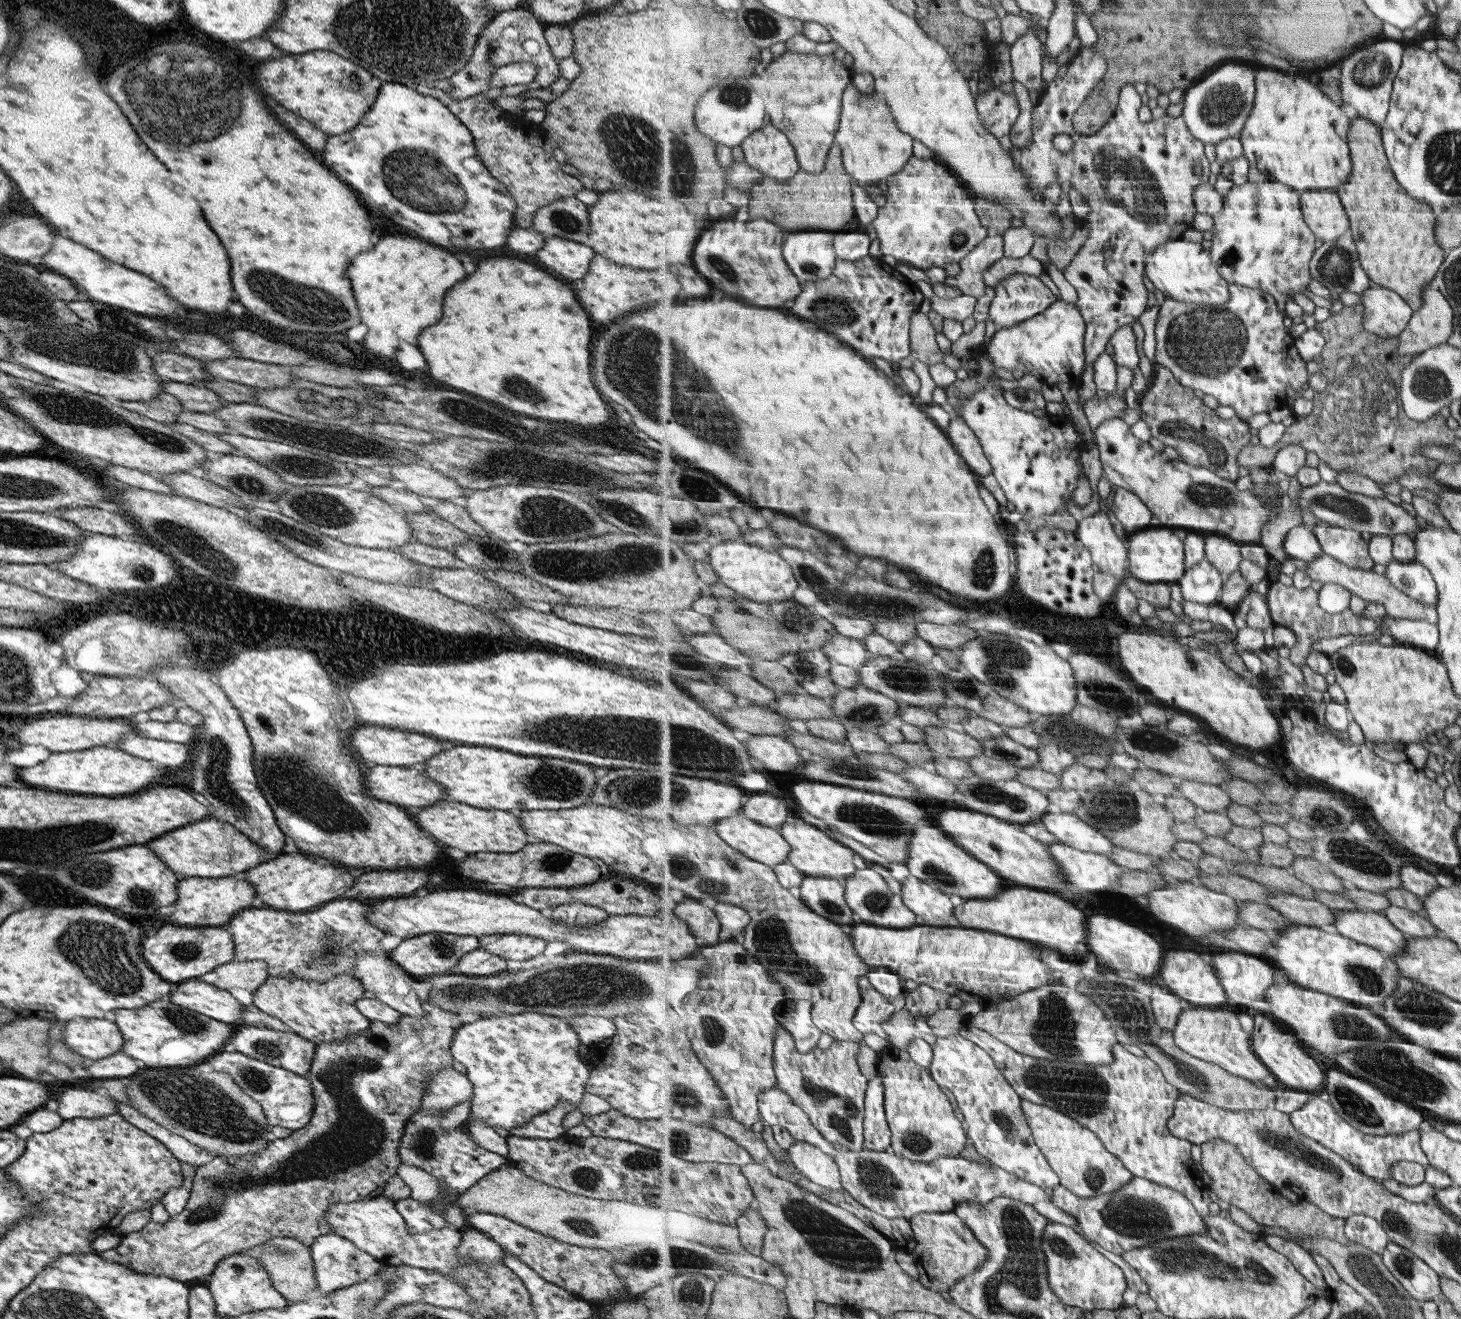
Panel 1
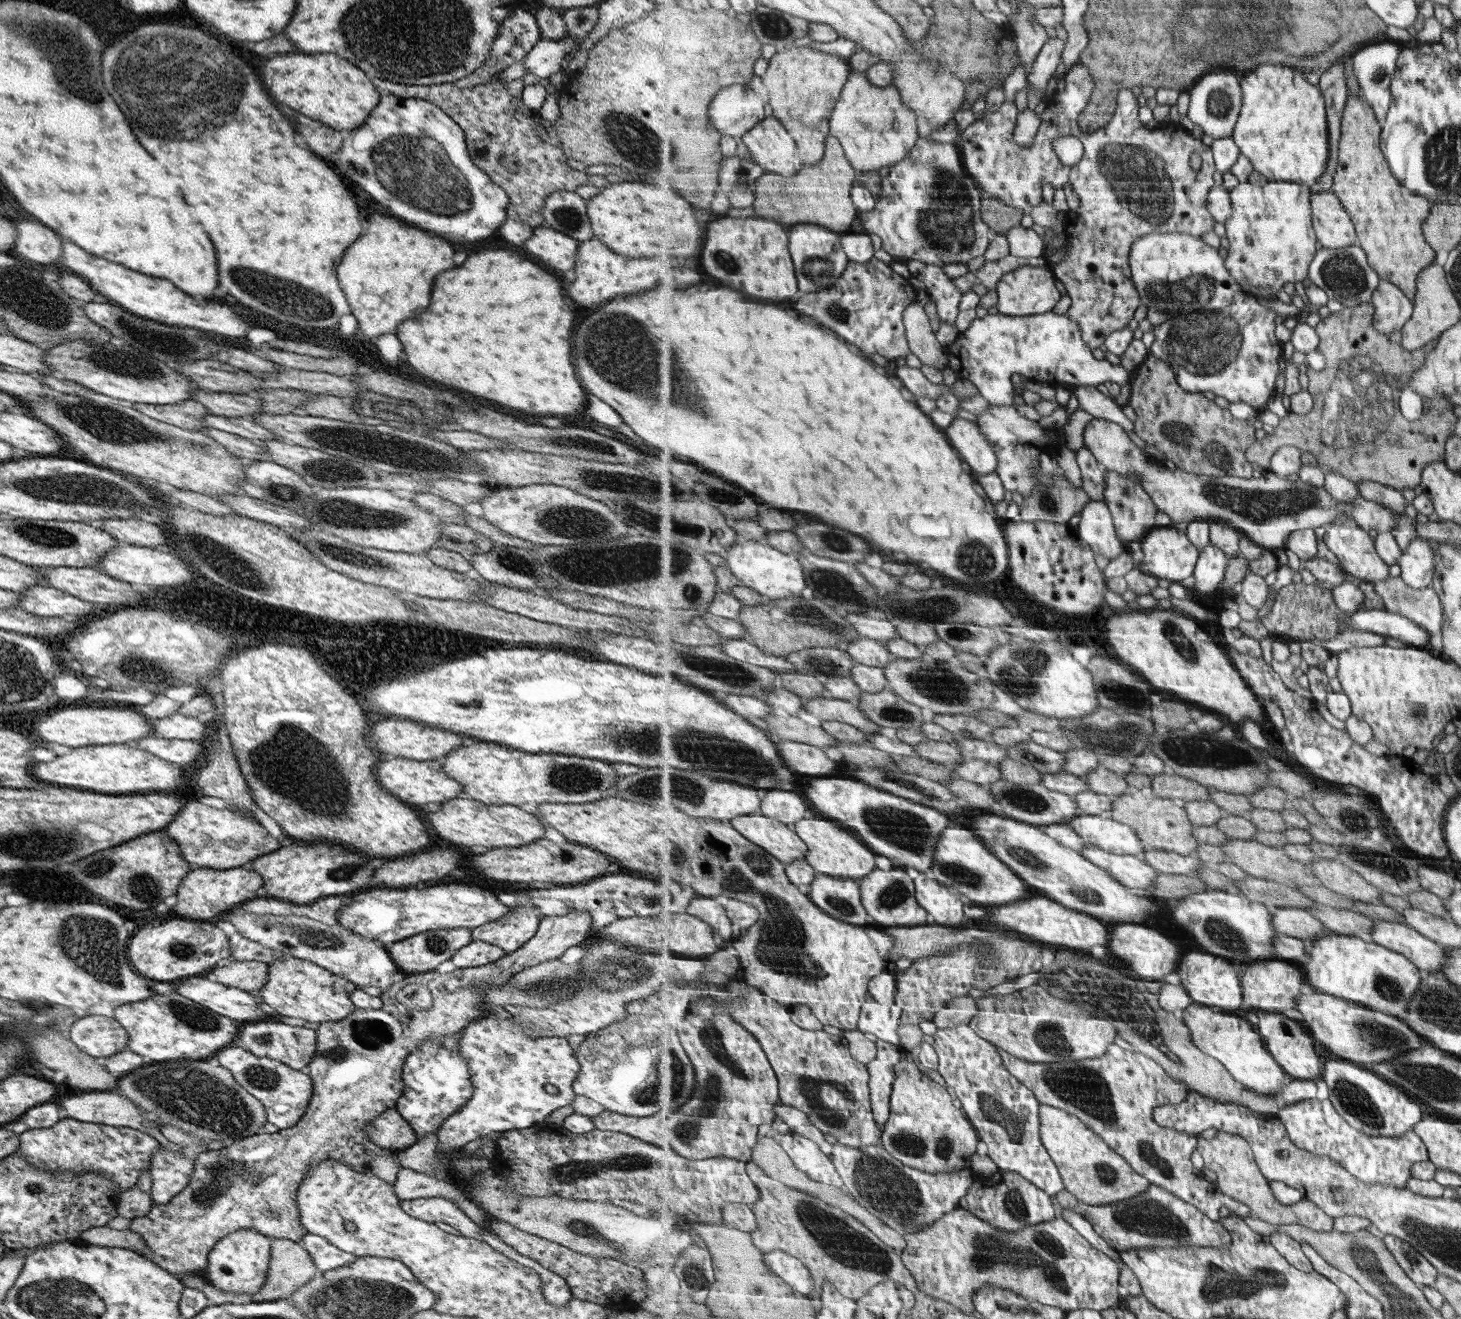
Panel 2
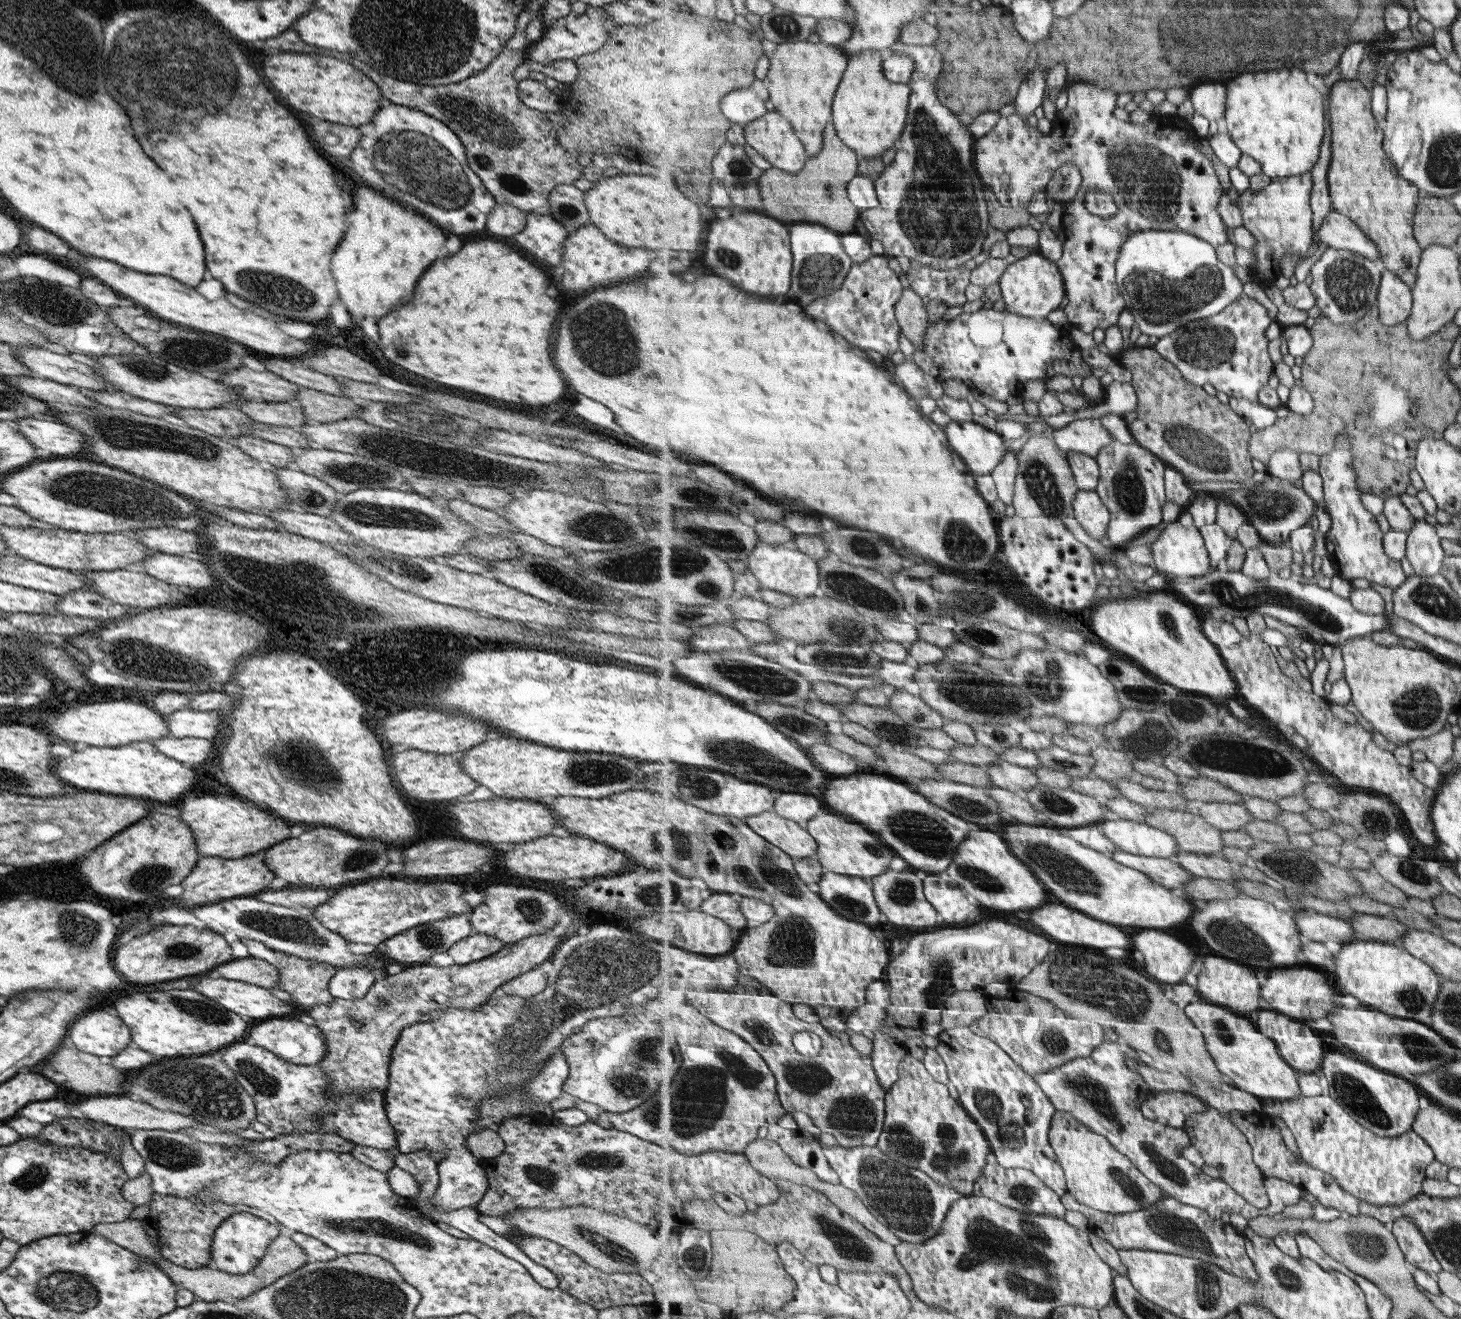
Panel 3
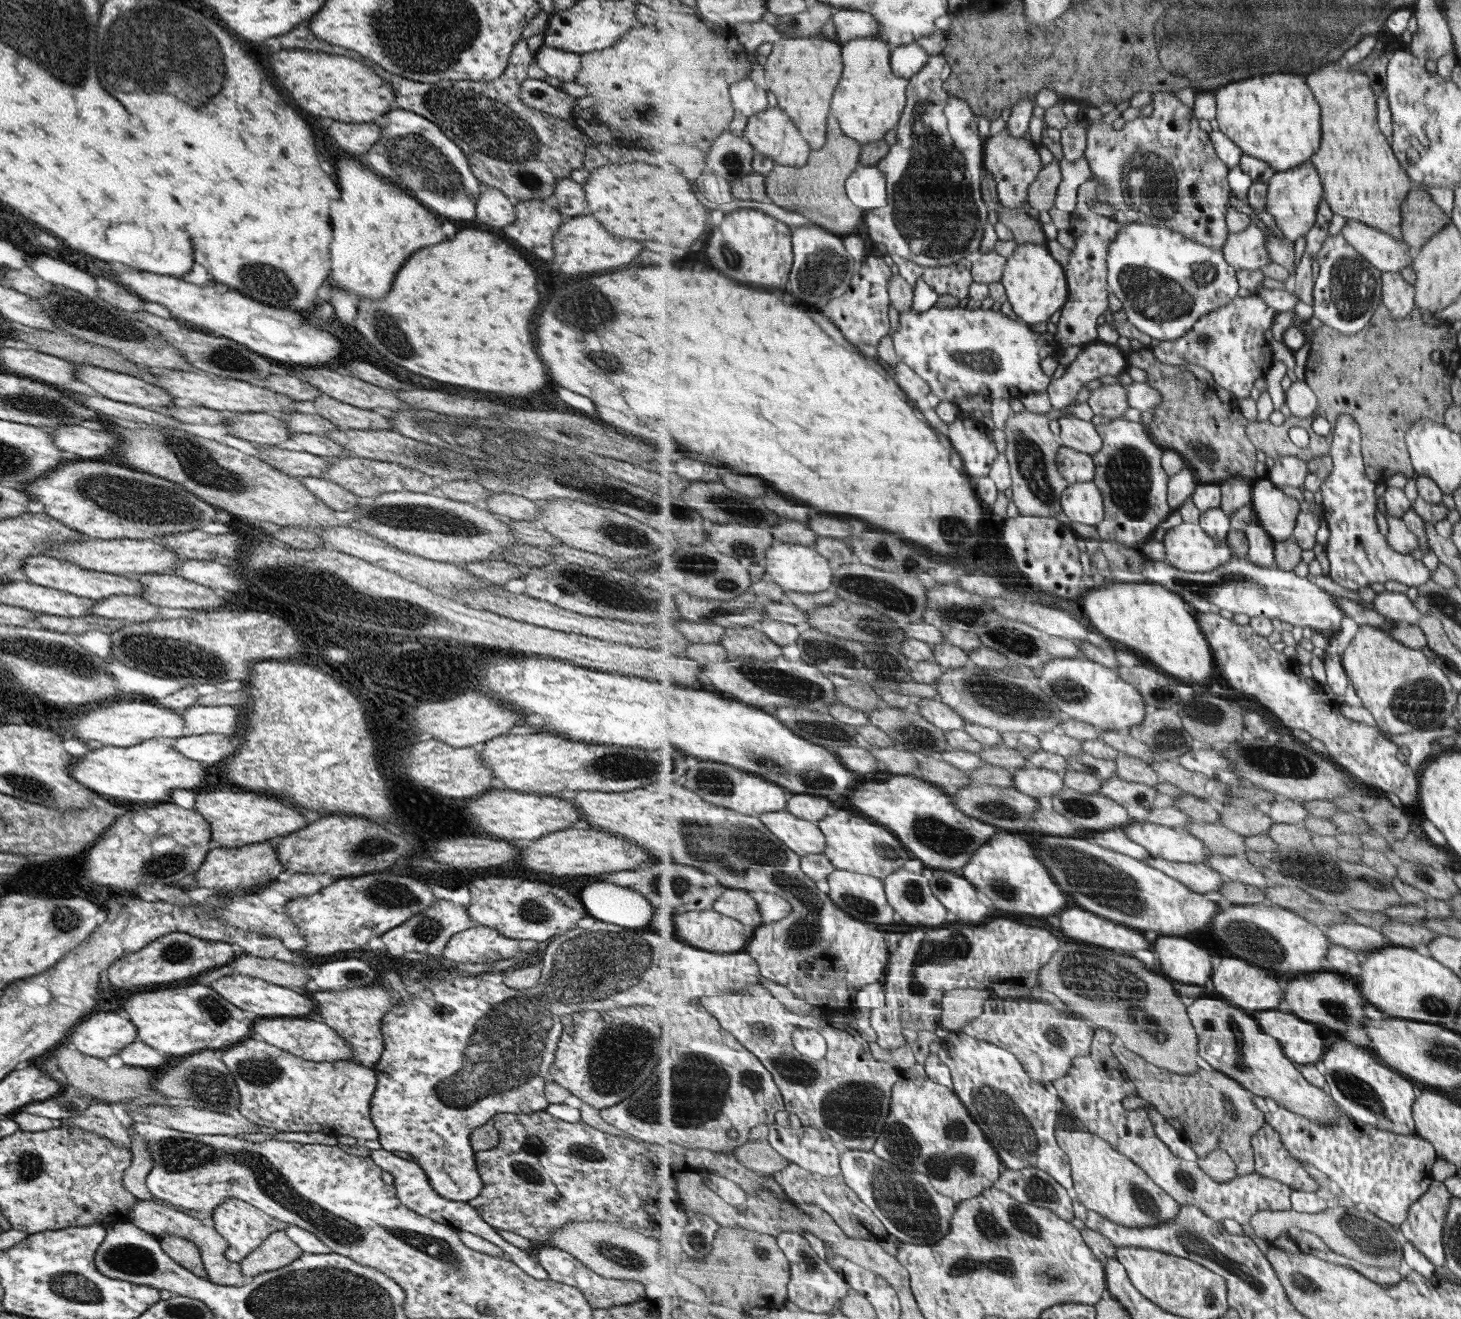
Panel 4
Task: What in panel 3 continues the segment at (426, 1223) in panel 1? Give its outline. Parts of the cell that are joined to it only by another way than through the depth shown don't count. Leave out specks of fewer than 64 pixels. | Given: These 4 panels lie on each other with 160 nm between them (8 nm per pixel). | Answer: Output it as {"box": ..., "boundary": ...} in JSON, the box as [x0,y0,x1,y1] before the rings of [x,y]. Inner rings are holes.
{"box":[382,930,740,1220],"boundary":[[[621,930],[609,934],[607,940],[597,940],[597,944],[587,940],[581,942],[579,936],[571,934],[571,938],[560,940],[549,959],[551,968],[546,976],[546,985],[539,994],[529,1000],[495,991],[474,1011],[447,1007],[443,1018],[411,1023],[398,1032],[387,1067],[389,1086],[382,1092],[385,1117],[397,1136],[396,1149],[399,1153],[445,1153],[445,1158],[436,1162],[436,1192],[422,1202],[415,1201],[415,1208],[430,1220],[433,1220],[437,1212],[445,1214],[451,1210],[474,1207],[486,1191],[485,1173],[479,1161],[465,1148],[466,1134],[476,1128],[477,1107],[481,1100],[503,1091],[511,1095],[523,1082],[535,1077],[549,1057],[560,1048],[562,1040],[573,1032],[572,1028],[580,1028],[586,1020],[619,1015],[633,1004],[633,986],[643,986],[647,980],[651,980],[651,976],[677,974],[693,986],[693,993],[716,988],[730,989],[731,986],[740,983],[739,962],[734,954],[695,954],[677,945],[663,945],[644,938],[639,933],[631,934]]]}

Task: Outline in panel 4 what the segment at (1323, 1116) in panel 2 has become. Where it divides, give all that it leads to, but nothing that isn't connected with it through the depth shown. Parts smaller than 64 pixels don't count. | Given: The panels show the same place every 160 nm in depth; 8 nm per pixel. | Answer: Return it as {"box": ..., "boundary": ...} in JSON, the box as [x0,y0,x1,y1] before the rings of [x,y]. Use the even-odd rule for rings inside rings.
{"box":[1265,1099,1439,1230],"boundary":[[[1272,1099],[1266,1100],[1266,1105],[1269,1110],[1265,1113],[1266,1123],[1280,1132],[1281,1141],[1285,1143],[1285,1149],[1291,1153],[1291,1156],[1302,1164],[1313,1163],[1319,1170],[1327,1173],[1336,1182],[1338,1190],[1352,1199],[1354,1204],[1365,1204],[1371,1213],[1379,1219],[1387,1220],[1399,1230],[1409,1217],[1409,1209],[1432,1186],[1434,1181],[1432,1170],[1439,1158],[1433,1144],[1417,1133],[1407,1136],[1384,1131],[1372,1125],[1354,1121],[1345,1114],[1344,1110],[1339,1111],[1337,1121],[1327,1127],[1290,1112]]]}

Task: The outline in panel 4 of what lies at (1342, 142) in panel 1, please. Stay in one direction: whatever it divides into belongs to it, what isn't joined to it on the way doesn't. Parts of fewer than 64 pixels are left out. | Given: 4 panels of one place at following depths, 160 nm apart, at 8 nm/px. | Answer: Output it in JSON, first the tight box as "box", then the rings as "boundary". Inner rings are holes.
{"box":[1215,74,1322,173],"boundary":[[[1304,74],[1251,77],[1215,91],[1220,131],[1233,140],[1244,155],[1269,164],[1276,173],[1299,168],[1312,161],[1322,144],[1322,108]]]}

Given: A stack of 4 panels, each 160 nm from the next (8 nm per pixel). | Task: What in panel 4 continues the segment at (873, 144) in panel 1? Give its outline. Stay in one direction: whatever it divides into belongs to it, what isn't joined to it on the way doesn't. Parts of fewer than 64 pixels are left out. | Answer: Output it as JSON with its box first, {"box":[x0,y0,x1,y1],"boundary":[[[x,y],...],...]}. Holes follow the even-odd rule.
{"box":[833,36,910,145],"boundary":[[[877,36],[842,44],[844,71],[834,94],[833,114],[843,132],[862,145],[879,142],[889,130],[897,129],[908,103],[910,79],[893,72],[892,51],[892,46]]]}

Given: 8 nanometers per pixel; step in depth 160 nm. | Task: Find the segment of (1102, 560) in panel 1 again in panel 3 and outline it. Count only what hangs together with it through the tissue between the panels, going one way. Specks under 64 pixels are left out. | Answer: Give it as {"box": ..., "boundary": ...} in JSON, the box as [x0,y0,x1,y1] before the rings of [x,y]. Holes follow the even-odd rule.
{"box":[1073,490,1112,540],"boundary":[[[1080,490],[1073,501],[1074,518],[1095,540],[1107,534],[1112,513],[1097,490]]]}

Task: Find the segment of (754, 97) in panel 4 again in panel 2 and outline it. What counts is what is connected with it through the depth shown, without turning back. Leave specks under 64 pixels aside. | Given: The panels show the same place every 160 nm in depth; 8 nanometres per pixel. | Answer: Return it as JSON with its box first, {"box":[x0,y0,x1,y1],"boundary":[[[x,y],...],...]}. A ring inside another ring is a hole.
{"box":[709,84,765,139],"boundary":[[[747,84],[723,87],[716,94],[709,108],[713,126],[721,132],[722,136],[731,136],[735,139],[742,139],[747,132],[752,131],[765,119],[765,101],[755,100],[751,96],[751,86]]]}

